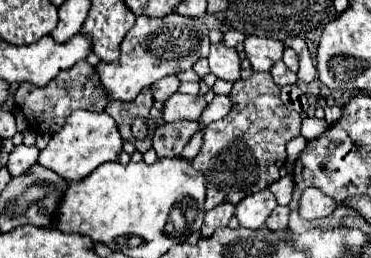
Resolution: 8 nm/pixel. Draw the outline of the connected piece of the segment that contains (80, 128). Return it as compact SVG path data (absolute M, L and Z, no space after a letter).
M77 109L65 119L65 125L61 127L61 131L57 131L49 139L47 147L39 155L37 163L51 169L65 181L79 181L79 179L87 177L99 165L103 165L107 161L117 161L121 147L123 147L123 139L119 135L115 121L109 115Z

